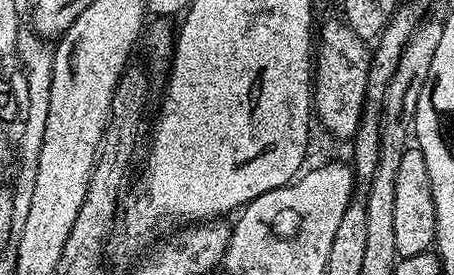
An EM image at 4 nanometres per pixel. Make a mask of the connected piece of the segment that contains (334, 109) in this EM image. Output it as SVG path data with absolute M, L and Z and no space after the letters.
M343 18L328 19L321 27L319 24L318 42L314 47L312 110L315 122L321 123L336 139L351 141L356 137L368 99L369 62L369 44L349 29Z

